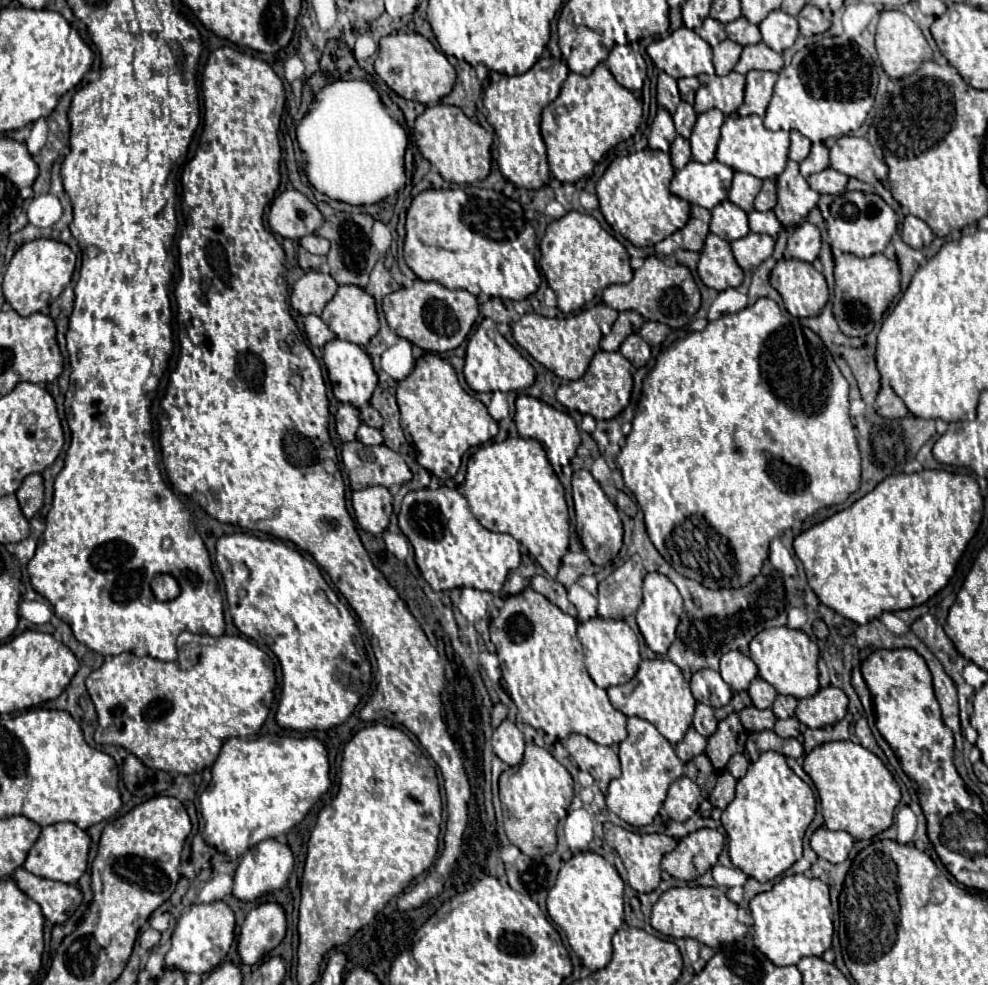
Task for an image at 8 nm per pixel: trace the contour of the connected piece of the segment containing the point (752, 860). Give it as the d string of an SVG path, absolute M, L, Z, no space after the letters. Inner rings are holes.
M774 751L762 753L758 761L750 763L748 773L742 779L738 779L736 797L728 803L728 807L722 813L722 825L728 835L730 861L748 877L754 877L762 883L778 877L802 857L802 837L814 819L814 811L816 799L812 789L786 765L786 757Z

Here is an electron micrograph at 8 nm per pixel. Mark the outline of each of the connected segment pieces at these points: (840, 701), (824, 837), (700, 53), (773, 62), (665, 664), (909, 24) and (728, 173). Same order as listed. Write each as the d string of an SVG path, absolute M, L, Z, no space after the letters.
M820 687L812 697L800 699L796 707L796 719L808 725L810 729L834 725L844 719L848 709L848 697L838 687Z
M820 827L814 831L810 843L818 857L822 857L830 863L842 863L848 859L854 839L846 831L830 831L826 827Z
M680 27L664 39L648 45L648 55L658 69L664 69L674 79L694 77L700 73L714 75L712 47L692 29Z
M756 43L756 45L746 45L742 51L740 61L734 65L736 73L746 75L752 69L762 69L762 71L780 71L784 65L784 59L780 53L772 51L766 43Z
M644 659L640 663L638 673L624 685L616 685L608 689L610 703L622 711L624 715L636 715L640 719L650 721L672 745L682 741L688 727L692 725L694 715L694 697L690 693L690 685L684 679L678 665L664 659Z
M882 11L880 21L878 21L878 31L876 31L876 51L882 63L882 69L890 79L902 79L914 73L922 61L932 59L932 49L926 43L920 27L902 11Z
M692 159L684 169L676 171L670 191L688 203L714 209L728 199L732 175L734 169L716 159L710 163L698 163Z

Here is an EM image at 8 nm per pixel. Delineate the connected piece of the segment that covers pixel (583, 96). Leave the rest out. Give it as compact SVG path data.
M600 63L590 75L570 73L562 85L560 95L548 107L544 107L541 114L540 130L548 147L548 167L552 175L562 183L564 181L576 183L584 175L590 175L594 165L602 159L602 155L608 149L612 149L614 145L626 141L636 133L640 121L642 121L642 103L632 95L632 91L618 85L618 81L604 63Z

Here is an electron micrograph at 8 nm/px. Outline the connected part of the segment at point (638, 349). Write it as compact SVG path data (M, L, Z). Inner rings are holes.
M632 333L622 345L620 345L620 353L634 365L634 367L644 367L650 359L650 347L648 343L638 335Z

